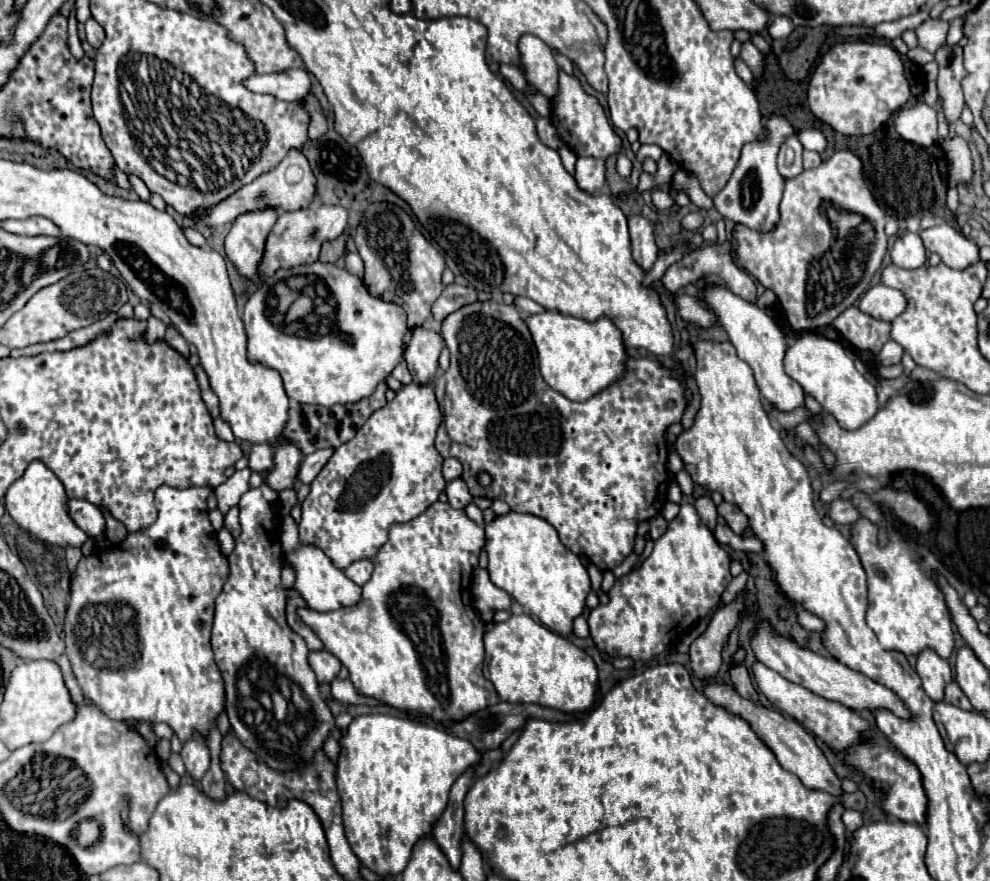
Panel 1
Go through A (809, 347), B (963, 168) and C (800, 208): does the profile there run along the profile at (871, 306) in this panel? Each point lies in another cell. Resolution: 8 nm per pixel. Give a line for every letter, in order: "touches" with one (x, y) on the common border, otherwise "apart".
A: apart
B: apart
C: touches (861, 295)

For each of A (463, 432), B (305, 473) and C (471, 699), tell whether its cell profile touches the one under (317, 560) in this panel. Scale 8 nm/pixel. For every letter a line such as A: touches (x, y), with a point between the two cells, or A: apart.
A: apart
B: apart
C: touches (324, 611)

